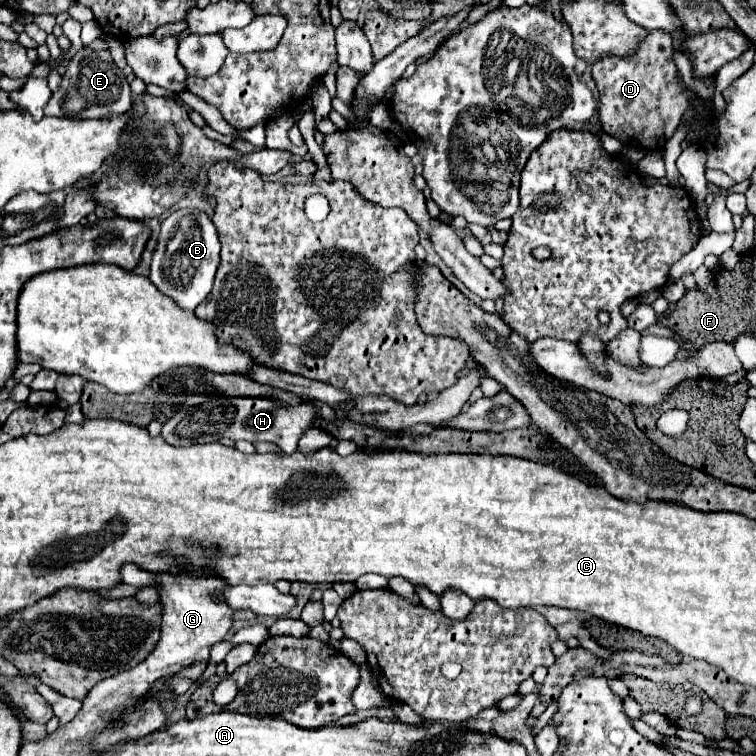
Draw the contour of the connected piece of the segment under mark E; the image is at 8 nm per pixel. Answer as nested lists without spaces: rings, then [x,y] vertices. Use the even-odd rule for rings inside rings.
[[[79,50],[67,64],[61,76],[61,86],[55,90],[45,106],[47,116],[63,116],[75,120],[101,118],[103,114],[123,114],[131,106],[131,90],[125,74],[113,64],[107,50]]]

